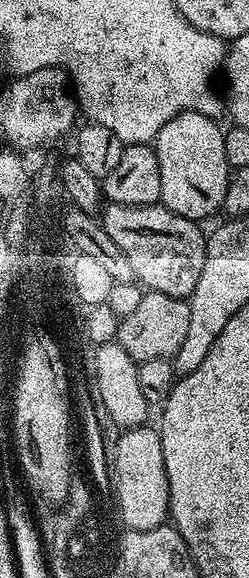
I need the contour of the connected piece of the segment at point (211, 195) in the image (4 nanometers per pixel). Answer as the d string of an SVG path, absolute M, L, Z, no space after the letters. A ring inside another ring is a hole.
M177 113L170 121L163 123L155 138L161 184L160 204L198 223L204 222L204 217L211 216L216 209L220 210L224 206L231 176L227 154L223 151L225 134L222 126L219 127L217 124L214 118L202 113Z

